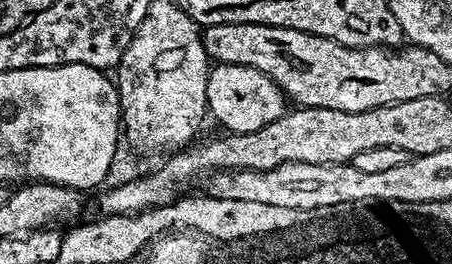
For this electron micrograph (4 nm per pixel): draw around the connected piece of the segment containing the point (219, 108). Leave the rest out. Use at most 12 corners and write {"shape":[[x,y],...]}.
{"shape":[[216,65],[207,108],[224,131],[257,132],[285,95],[248,66]]}

